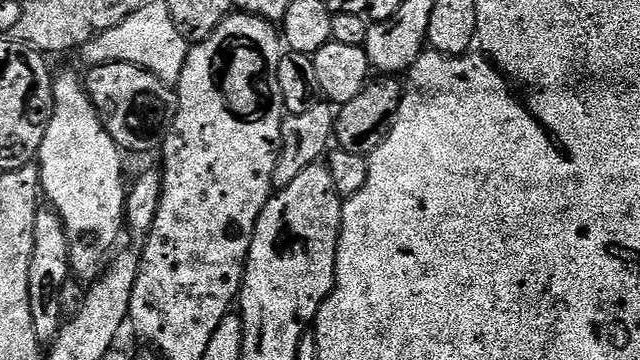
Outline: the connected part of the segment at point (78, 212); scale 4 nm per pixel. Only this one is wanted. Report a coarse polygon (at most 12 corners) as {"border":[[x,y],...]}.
{"border":[[54,77],[39,183],[91,282],[125,232],[125,156],[84,81]]}

